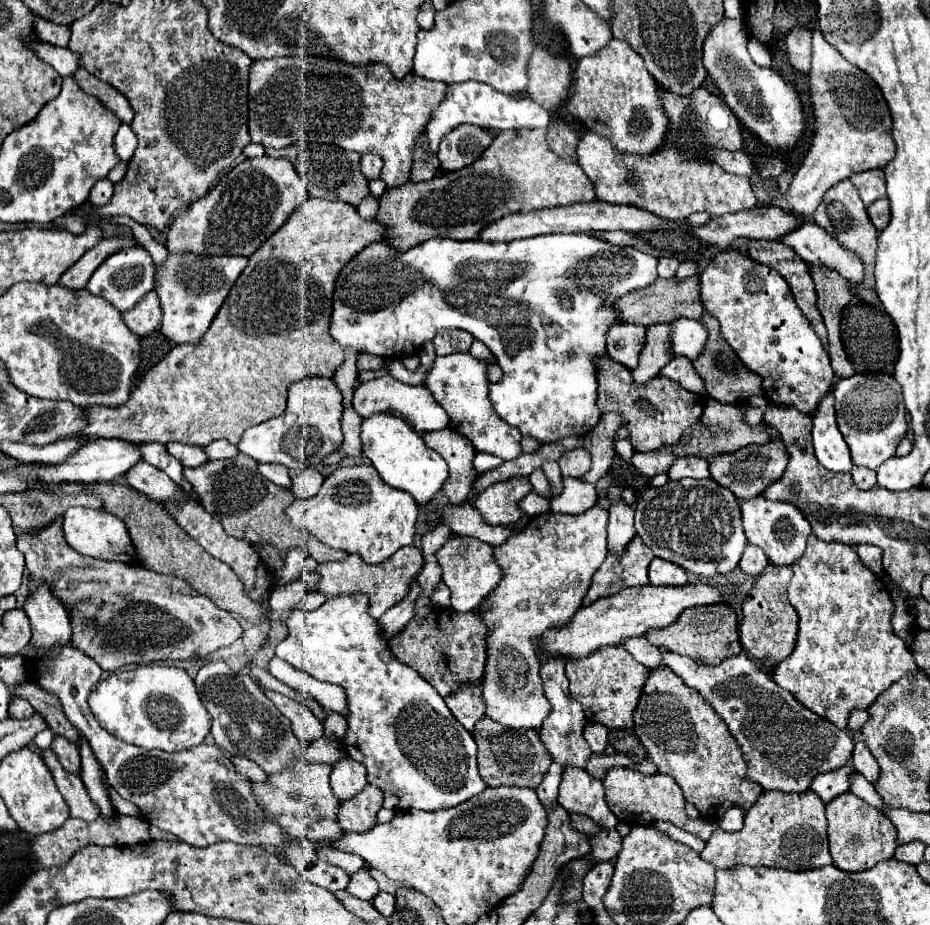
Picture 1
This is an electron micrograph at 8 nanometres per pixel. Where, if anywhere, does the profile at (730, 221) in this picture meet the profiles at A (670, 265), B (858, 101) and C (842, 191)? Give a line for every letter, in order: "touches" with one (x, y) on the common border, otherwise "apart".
A: apart
B: touches (783, 212)
C: apart

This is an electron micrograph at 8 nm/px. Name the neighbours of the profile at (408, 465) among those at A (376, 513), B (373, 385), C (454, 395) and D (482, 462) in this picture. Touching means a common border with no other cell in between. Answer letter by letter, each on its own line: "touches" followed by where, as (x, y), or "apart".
A: touches (393, 486)
B: touches (411, 425)
C: apart
D: apart

